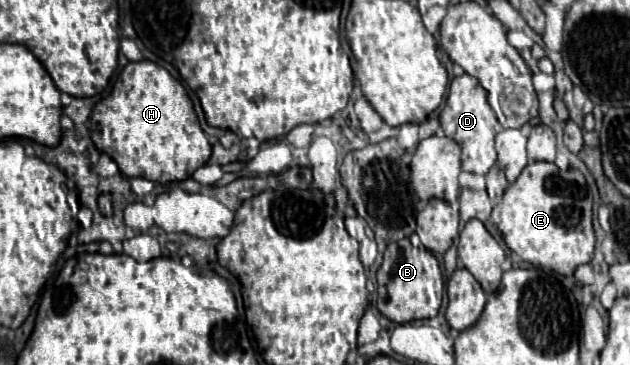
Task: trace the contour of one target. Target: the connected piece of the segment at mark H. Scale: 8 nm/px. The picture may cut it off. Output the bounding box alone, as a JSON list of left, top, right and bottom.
[90,60,212,184]

